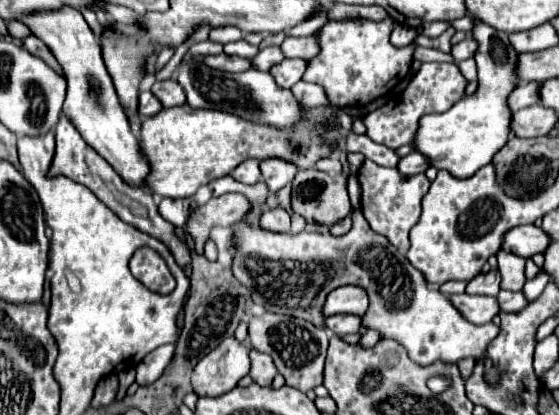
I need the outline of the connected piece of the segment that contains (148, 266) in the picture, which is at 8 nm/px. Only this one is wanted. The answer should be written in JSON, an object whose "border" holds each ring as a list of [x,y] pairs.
{"border":[[[147,247],[137,249],[129,267],[131,267],[131,273],[139,281],[143,281],[143,285],[147,285],[151,291],[171,293],[175,289],[173,275],[169,273],[167,265],[153,249],[147,249]]]}

